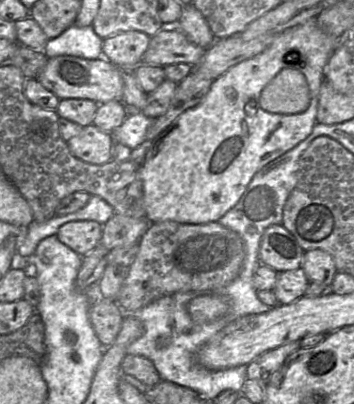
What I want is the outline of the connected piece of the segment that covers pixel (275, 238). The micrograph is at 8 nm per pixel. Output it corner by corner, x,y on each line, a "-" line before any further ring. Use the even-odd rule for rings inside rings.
282,223
267,227
261,237
260,262
277,273
301,268
304,252

